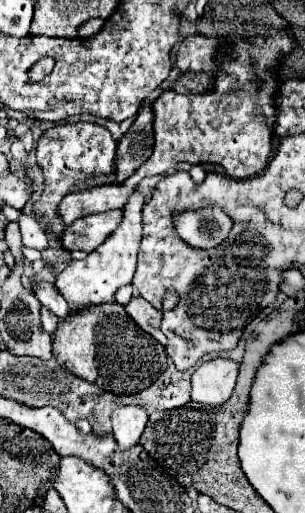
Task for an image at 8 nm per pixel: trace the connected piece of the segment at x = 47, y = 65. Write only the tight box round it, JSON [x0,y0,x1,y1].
[31,58,55,80]

